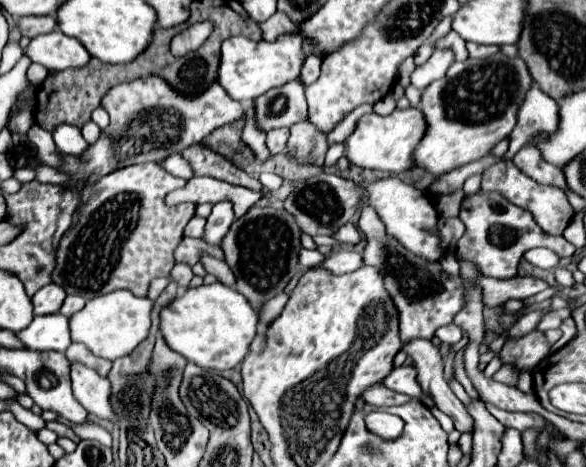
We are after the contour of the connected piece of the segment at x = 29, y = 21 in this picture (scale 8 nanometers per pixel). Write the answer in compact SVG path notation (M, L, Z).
M25 16L17 20L17 26L21 30L21 36L35 38L39 34L47 34L57 28L53 16Z

